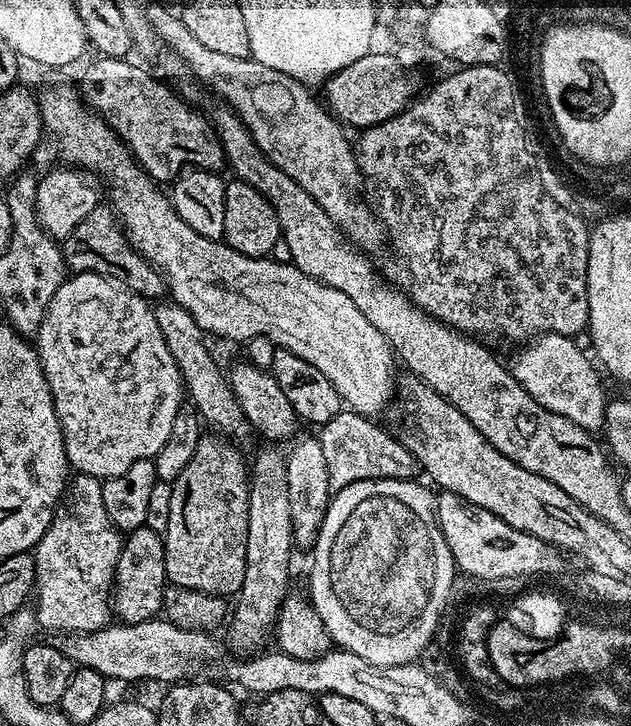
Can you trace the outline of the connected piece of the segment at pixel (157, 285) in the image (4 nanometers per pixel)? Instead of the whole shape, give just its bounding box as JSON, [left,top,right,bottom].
[63,206,166,302]

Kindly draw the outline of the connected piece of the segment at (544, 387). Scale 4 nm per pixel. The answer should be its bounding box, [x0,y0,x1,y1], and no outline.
[510,332,610,434]

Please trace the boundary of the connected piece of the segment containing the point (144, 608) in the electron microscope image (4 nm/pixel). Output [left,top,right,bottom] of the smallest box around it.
[111,526,167,624]

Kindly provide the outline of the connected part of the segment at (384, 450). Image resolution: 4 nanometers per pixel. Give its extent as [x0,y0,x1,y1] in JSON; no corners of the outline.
[319,414,421,490]

